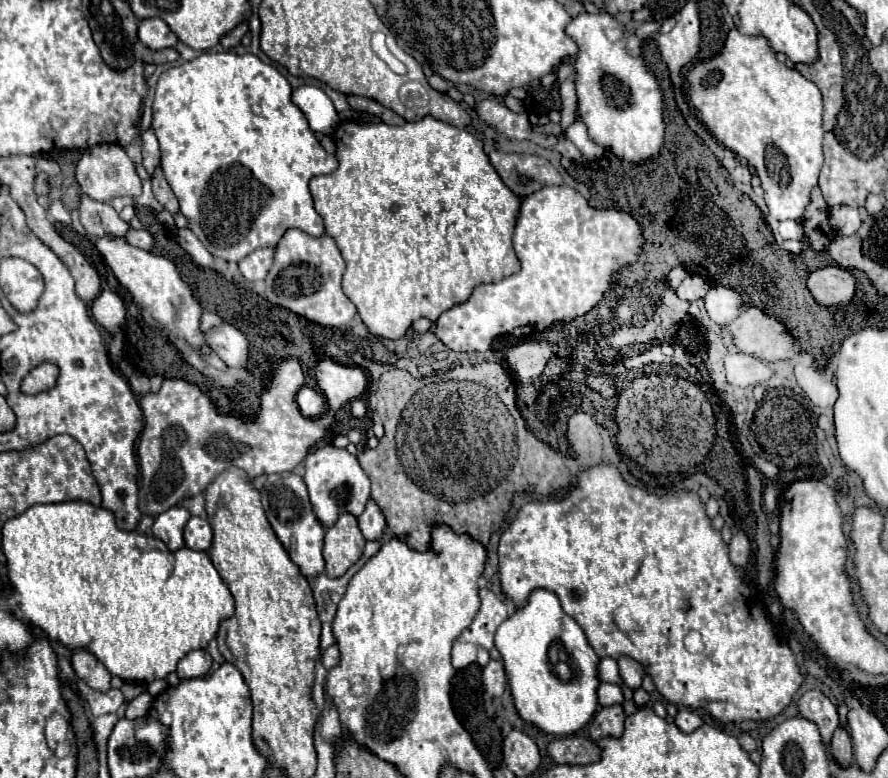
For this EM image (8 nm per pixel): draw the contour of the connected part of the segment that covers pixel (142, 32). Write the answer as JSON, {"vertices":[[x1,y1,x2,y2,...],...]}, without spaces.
{"vertices":[[163,19,139,21,139,41,149,49,167,49,177,45,177,35,163,23]]}

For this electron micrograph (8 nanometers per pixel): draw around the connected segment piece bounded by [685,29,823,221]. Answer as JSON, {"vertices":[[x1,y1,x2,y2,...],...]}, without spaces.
{"vertices":[[731,29,721,53,709,61,693,65,687,73,687,99,695,107,701,123,713,133,713,137,731,149,741,161,751,165,765,191,765,203,769,215,777,221,793,219,797,221,807,207,807,195,819,179,823,167,823,127,821,127,821,91,819,87,805,79,799,71,789,69,785,63,777,61,775,51,771,49,765,37,743,35,737,29]]}

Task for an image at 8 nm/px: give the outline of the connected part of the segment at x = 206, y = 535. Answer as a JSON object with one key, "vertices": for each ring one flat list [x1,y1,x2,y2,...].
{"vertices":[[191,517,185,527,185,545,195,551,209,551,211,547,211,527,201,517]]}

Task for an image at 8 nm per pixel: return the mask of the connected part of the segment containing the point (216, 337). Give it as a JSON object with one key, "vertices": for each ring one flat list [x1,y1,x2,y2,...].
{"vertices":[[225,323,221,327,207,331,205,335,207,335,207,343,211,343,213,351,223,359,227,367,235,367,235,369,247,367,249,341,239,329]]}

